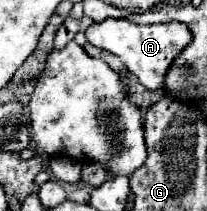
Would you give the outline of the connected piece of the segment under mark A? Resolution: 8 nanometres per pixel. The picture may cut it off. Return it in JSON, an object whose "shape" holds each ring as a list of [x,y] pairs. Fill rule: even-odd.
{"shape":[[[105,18],[103,22],[95,22],[95,24],[91,24],[87,28],[85,36],[93,46],[99,46],[99,48],[103,48],[107,52],[117,54],[125,62],[129,72],[133,72],[139,78],[139,82],[149,90],[163,88],[165,72],[167,72],[169,64],[175,60],[175,56],[191,40],[189,28],[185,24],[181,24],[181,22],[165,22],[165,24],[141,26],[141,24],[135,24],[135,22],[127,20],[127,18]]]}

